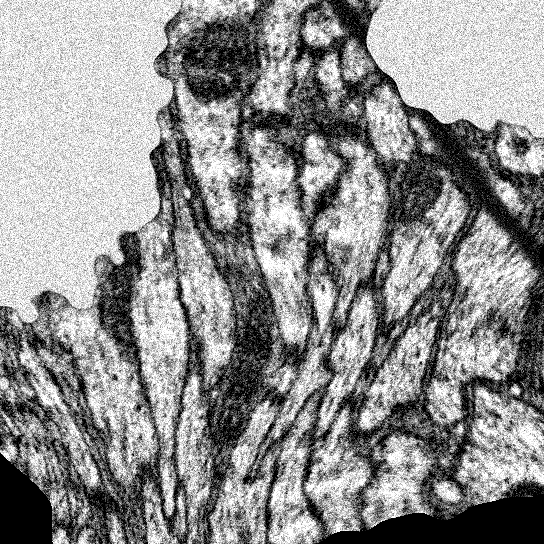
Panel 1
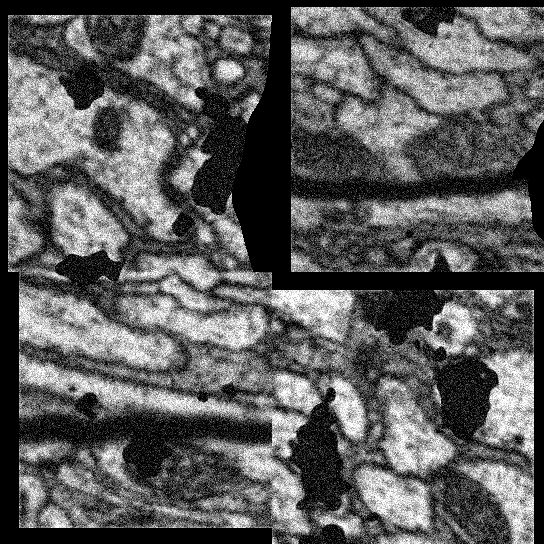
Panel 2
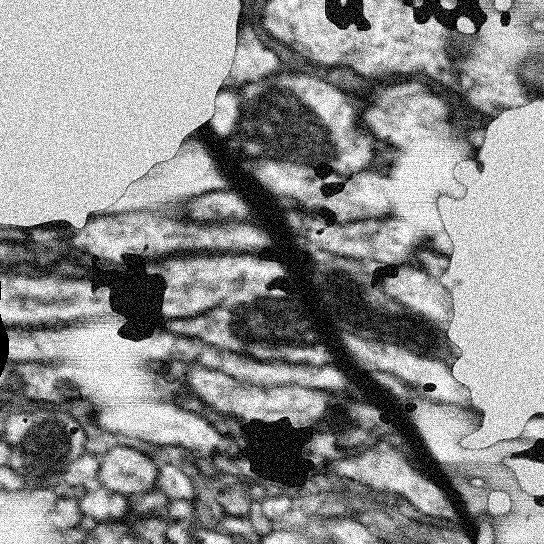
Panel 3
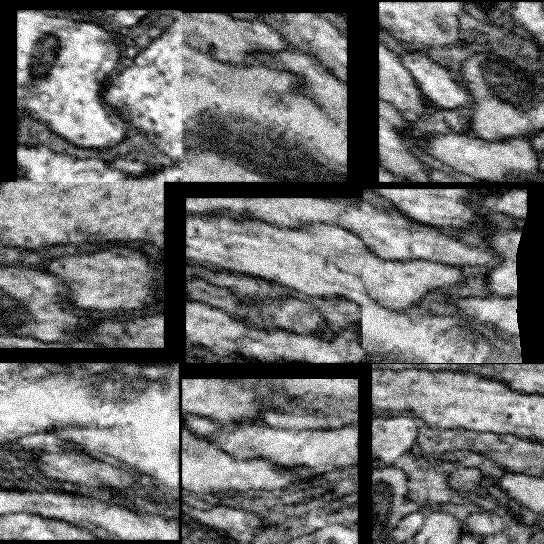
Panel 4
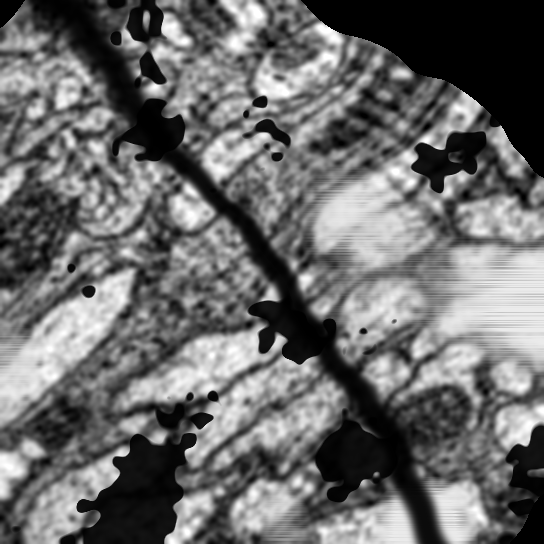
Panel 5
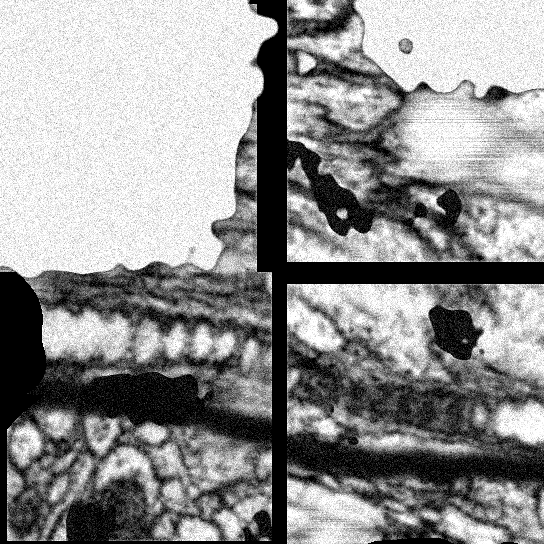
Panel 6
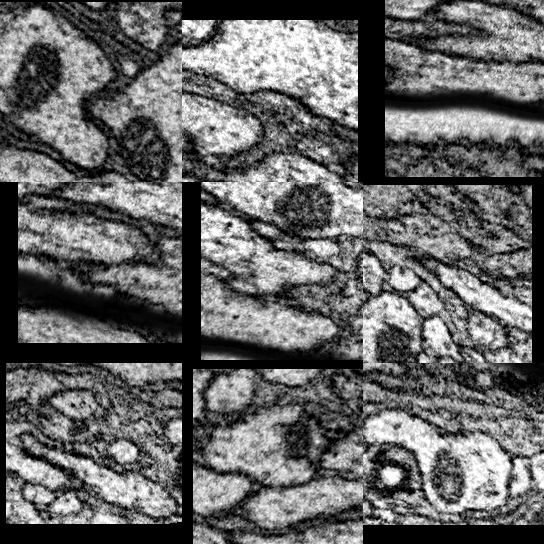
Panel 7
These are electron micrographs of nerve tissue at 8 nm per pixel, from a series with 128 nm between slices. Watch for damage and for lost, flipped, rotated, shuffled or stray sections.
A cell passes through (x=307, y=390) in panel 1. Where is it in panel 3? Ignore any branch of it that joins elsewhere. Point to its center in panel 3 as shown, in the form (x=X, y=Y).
(x=392, y=240)

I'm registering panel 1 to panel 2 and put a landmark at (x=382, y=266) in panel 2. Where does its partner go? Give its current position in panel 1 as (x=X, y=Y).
(x=104, y=449)

